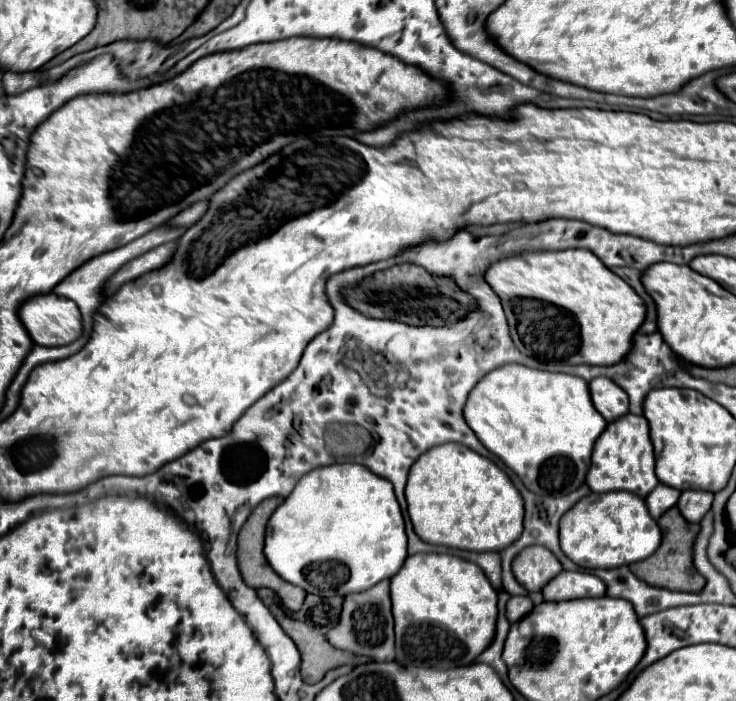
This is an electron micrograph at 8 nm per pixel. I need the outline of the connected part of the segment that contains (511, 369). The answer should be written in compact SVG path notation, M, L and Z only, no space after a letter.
M504 364L488 372L470 390L464 406L464 420L478 436L478 440L518 474L518 478L530 492L542 496L564 496L584 482L594 442L606 428L604 418L600 418L600 414L596 414L596 408L592 406L588 384L582 378L534 370L524 364Z

